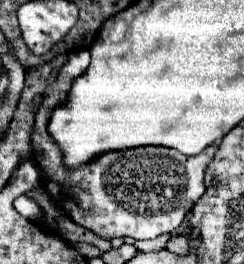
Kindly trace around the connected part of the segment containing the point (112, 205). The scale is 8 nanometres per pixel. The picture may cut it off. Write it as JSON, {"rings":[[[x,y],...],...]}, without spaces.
{"rings":[[[72,58],[68,66],[64,66],[64,72],[60,72],[58,82],[48,88],[44,104],[36,112],[36,126],[32,132],[32,140],[36,140],[34,160],[44,172],[44,188],[76,224],[92,230],[100,238],[110,240],[130,236],[134,240],[146,240],[156,238],[164,232],[174,232],[206,190],[204,172],[212,162],[216,146],[208,146],[196,156],[184,156],[178,150],[164,146],[142,146],[126,152],[108,152],[100,156],[100,160],[94,160],[84,168],[72,172],[64,170],[60,150],[48,136],[46,124],[52,108],[64,100],[72,80],[80,76],[88,68],[88,64],[90,60]]]}

